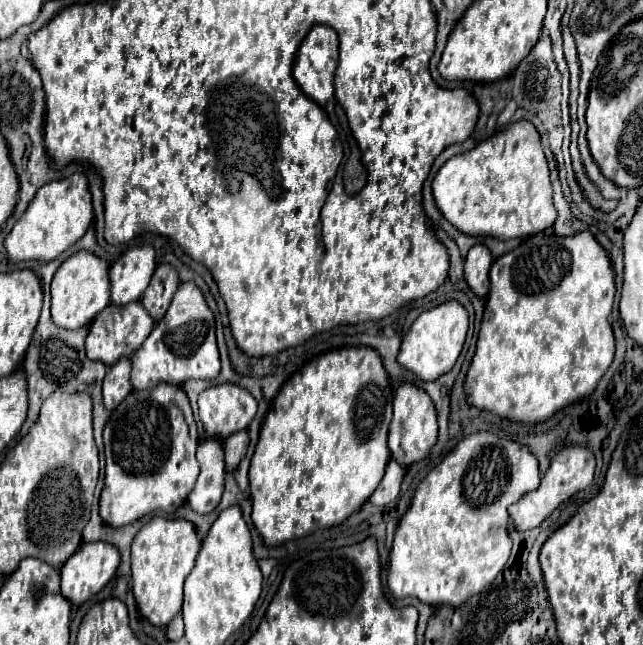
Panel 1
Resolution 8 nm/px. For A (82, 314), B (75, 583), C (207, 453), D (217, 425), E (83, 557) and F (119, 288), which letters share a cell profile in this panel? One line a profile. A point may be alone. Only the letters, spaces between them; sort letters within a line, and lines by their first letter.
A
B E
C
D
F

